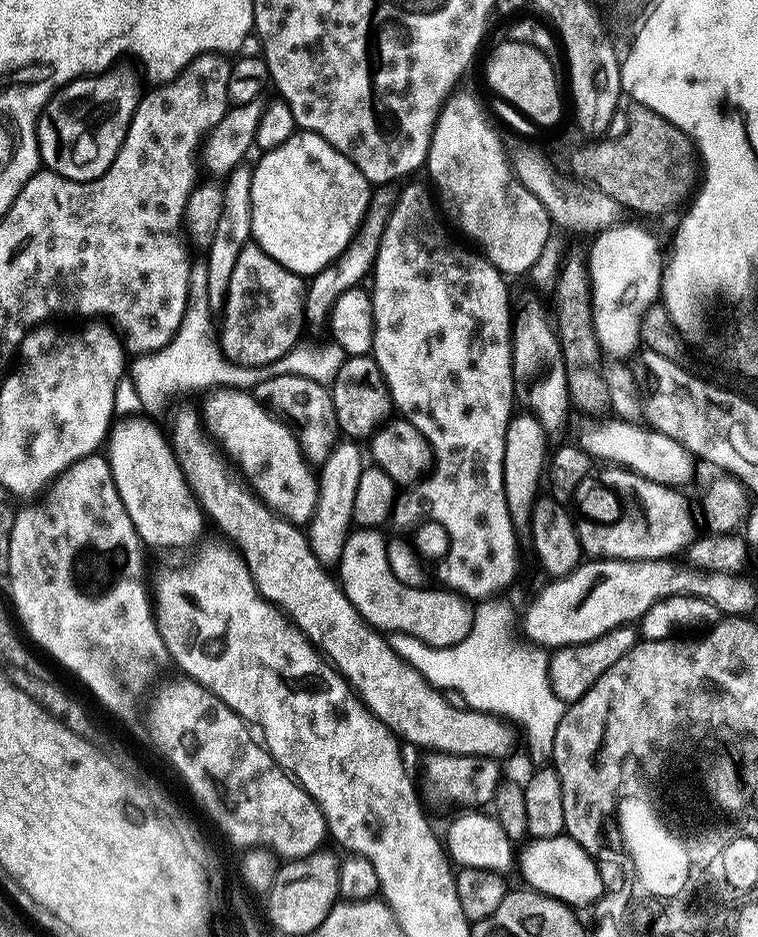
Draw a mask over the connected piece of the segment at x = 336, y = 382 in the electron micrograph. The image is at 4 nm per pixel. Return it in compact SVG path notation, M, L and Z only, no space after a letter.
M371 355L348 356L330 383L336 427L345 437L364 442L373 437L393 415L392 391Z

